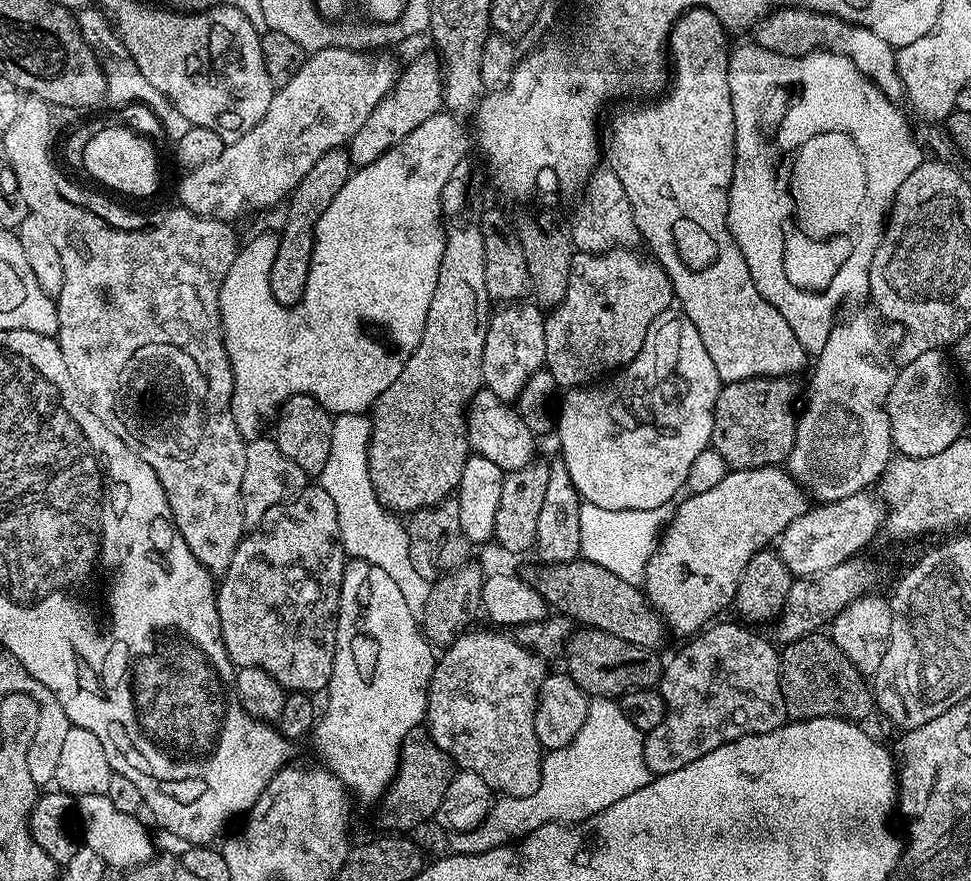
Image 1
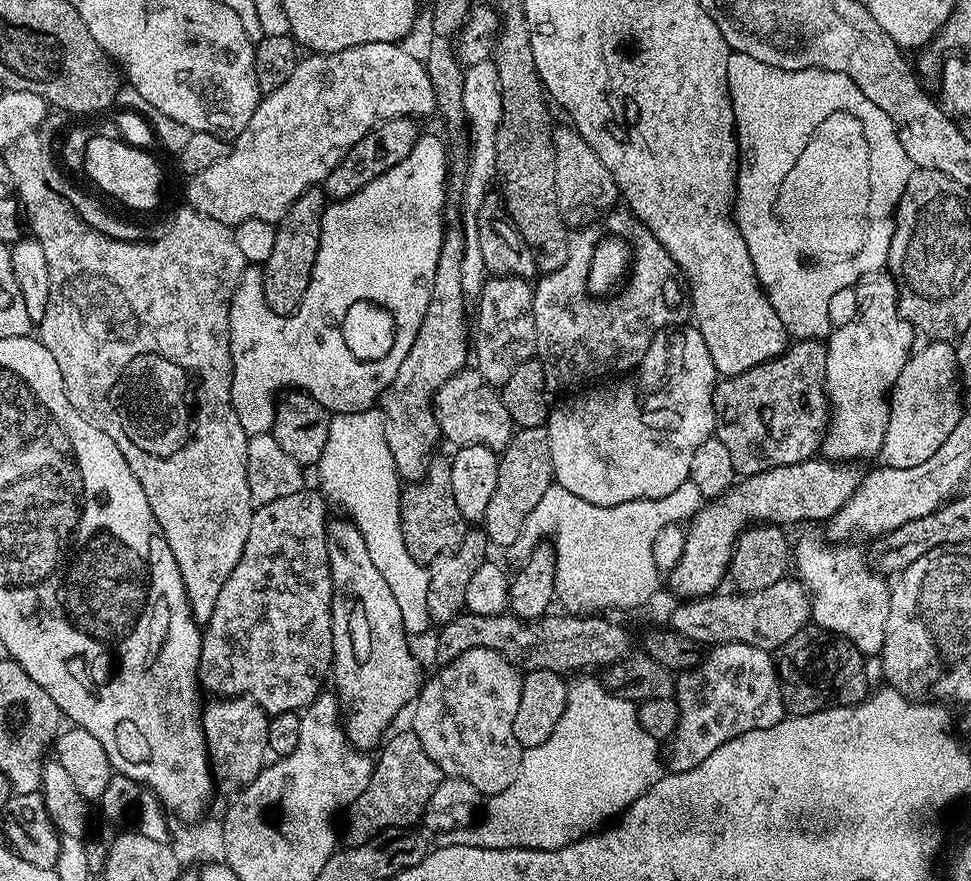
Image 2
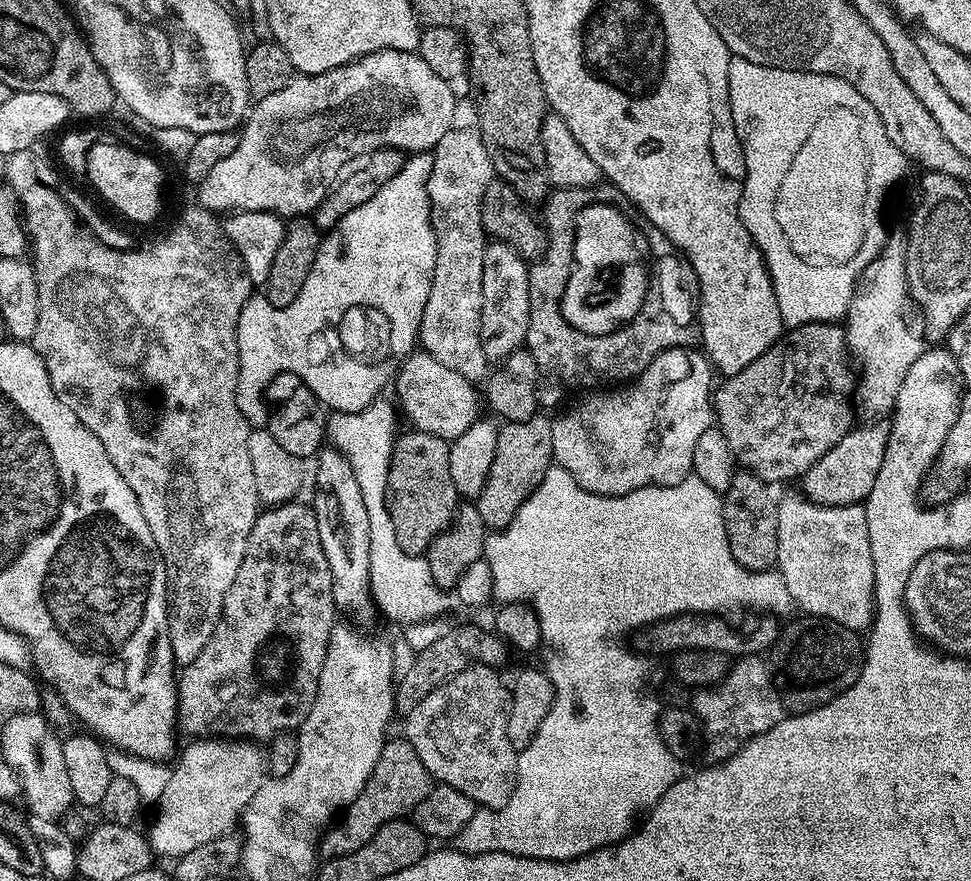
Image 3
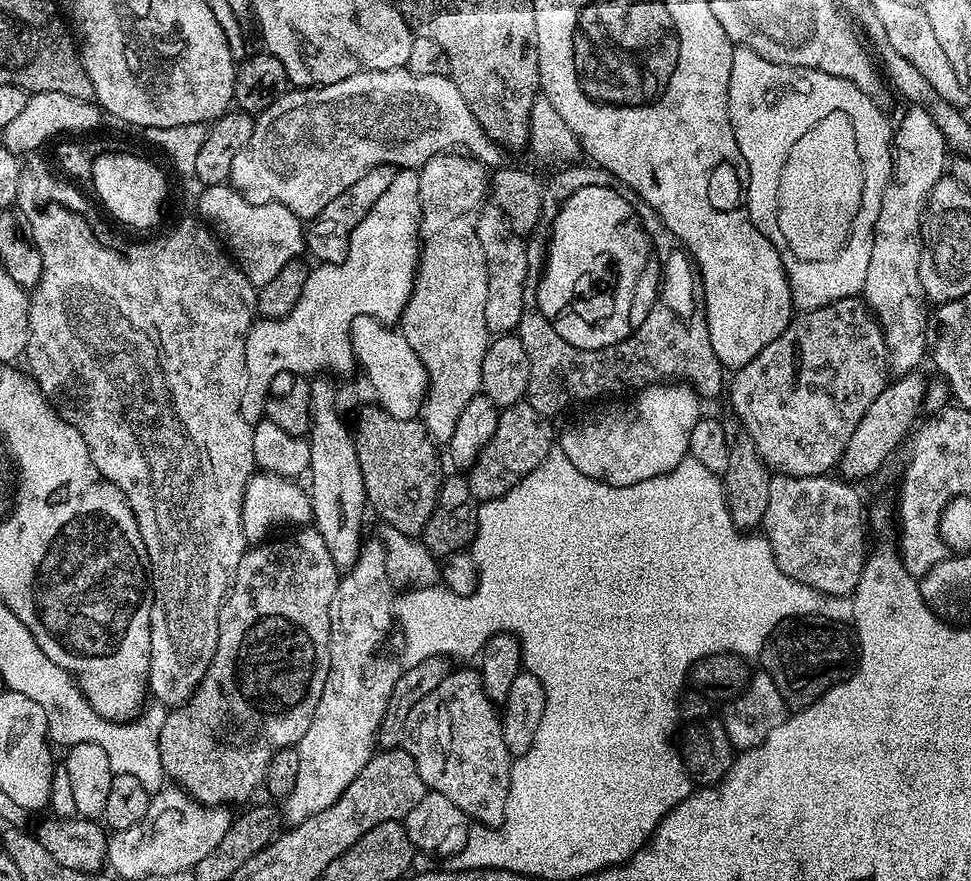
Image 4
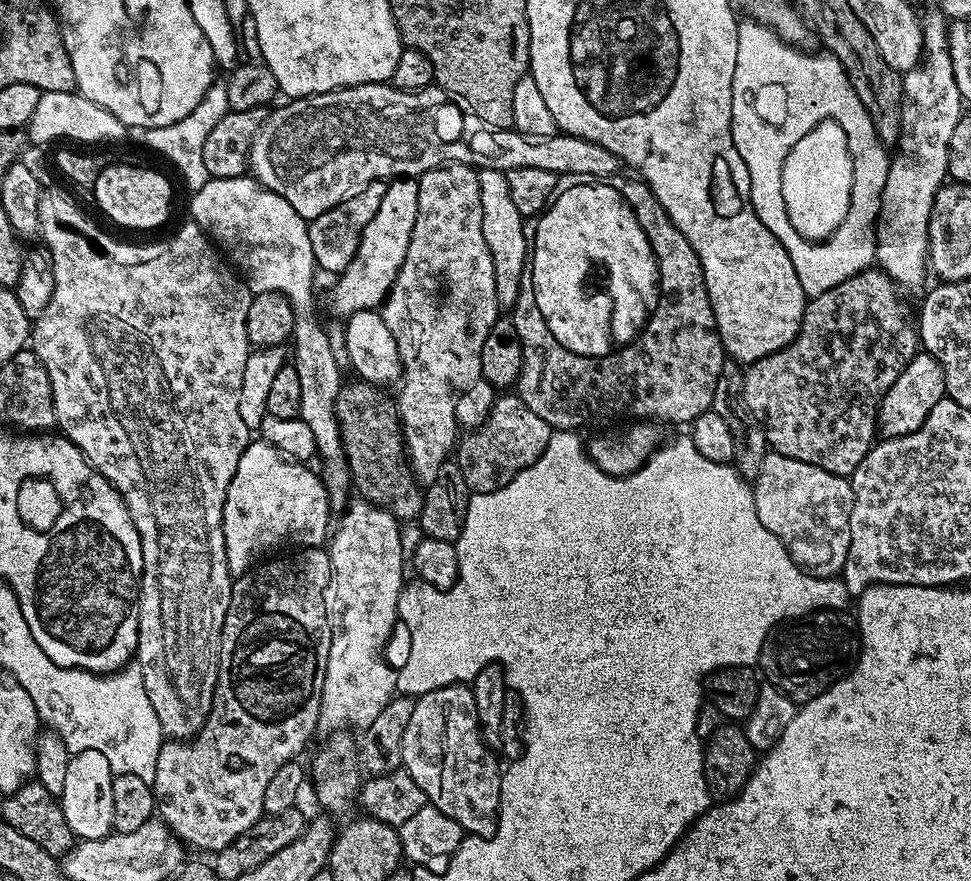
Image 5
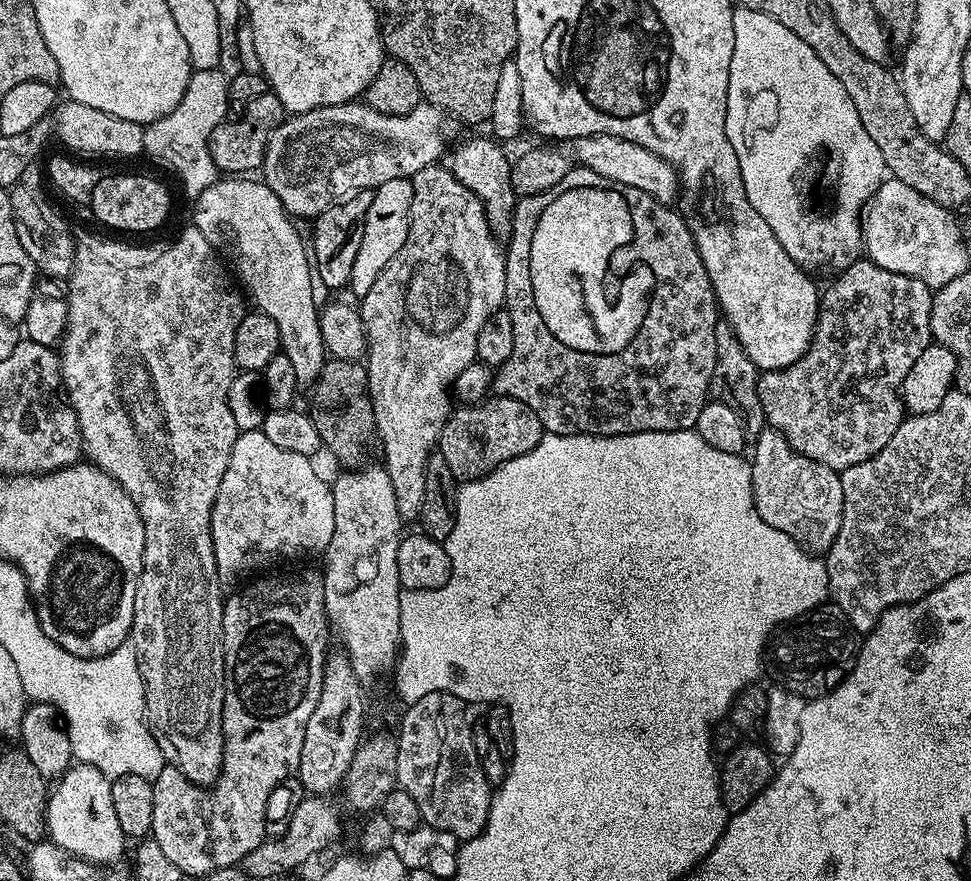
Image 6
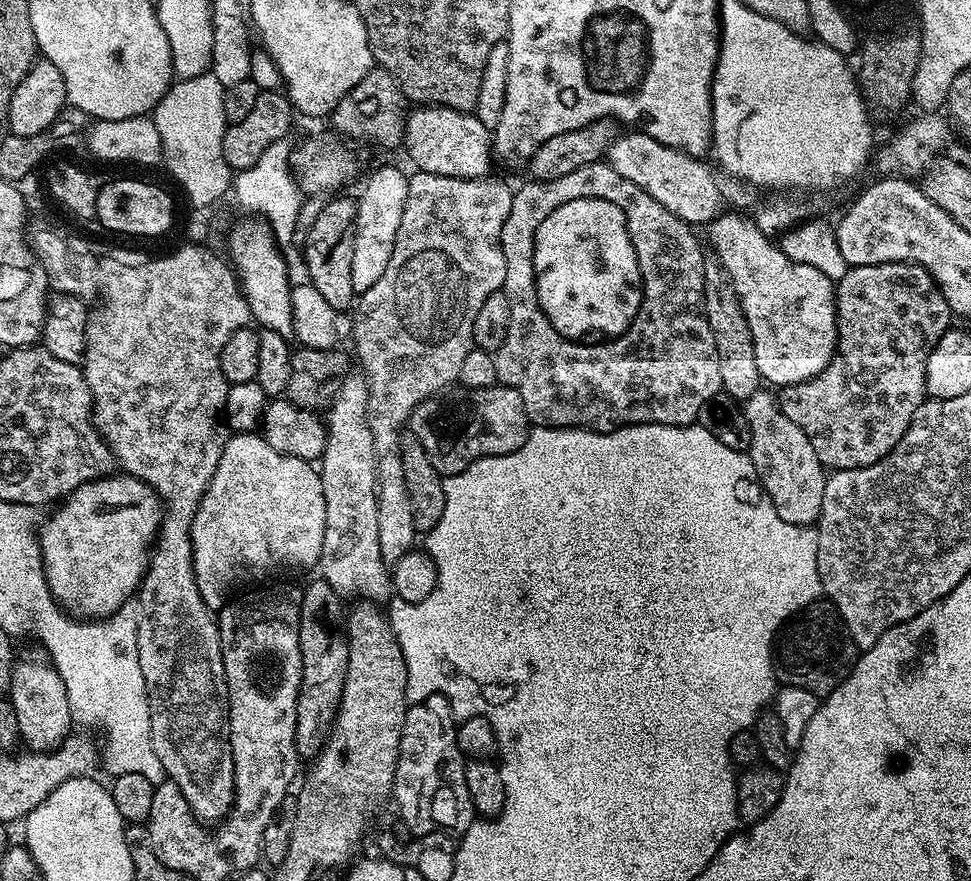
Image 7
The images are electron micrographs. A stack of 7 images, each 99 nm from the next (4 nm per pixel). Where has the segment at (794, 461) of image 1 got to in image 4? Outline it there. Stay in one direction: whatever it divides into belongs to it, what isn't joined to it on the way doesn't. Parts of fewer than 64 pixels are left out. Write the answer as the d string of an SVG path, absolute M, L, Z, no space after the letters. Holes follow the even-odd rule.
M912 106L908 110L900 120L900 128L898 124L892 134L892 177L888 179L888 185L882 194L878 218L874 222L870 266L866 269L866 282L862 293L864 303L874 313L876 321L884 331L888 347L888 367L897 377L917 371L921 367L920 359L925 359L928 350L926 330L930 308L926 303L922 282L918 278L920 251L924 248L924 211L928 205L930 190L934 190L938 181L945 179L946 169L950 164L949 146L942 136L942 131L935 125L934 118L924 107Z

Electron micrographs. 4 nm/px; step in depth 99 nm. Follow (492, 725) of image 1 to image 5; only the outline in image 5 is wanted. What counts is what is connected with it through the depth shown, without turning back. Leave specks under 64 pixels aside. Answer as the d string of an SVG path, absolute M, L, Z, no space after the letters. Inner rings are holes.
M468 684L430 690L412 705L410 722L402 734L402 768L422 786L425 801L454 818L465 833L490 837L500 824L502 764L480 736L478 710Z

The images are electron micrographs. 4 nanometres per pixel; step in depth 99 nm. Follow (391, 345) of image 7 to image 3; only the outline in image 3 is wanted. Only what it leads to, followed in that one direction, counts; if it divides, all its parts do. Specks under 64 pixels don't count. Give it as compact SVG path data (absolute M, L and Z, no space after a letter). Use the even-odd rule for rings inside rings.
M457 99L454 118L450 118L450 130L438 138L431 153L432 169L428 179L428 209L432 211L432 229L436 239L436 261L432 271L430 298L422 310L422 320L418 333L423 351L429 352L442 366L458 370L462 378L480 382L490 371L490 362L482 350L480 319L482 318L482 258L486 247L486 233L482 222L482 194L494 179L490 154L486 154L486 142L482 142L482 126L478 110L471 99Z

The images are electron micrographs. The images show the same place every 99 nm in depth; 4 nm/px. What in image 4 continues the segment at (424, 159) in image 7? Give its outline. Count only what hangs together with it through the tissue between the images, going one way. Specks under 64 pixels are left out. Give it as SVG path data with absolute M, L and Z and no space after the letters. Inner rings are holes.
M485 203L478 214L478 243L482 245L482 254L488 267L488 289L486 290L486 326L492 334L512 334L519 329L524 311L524 283L528 277L528 246L525 237L512 229L504 212L494 203Z

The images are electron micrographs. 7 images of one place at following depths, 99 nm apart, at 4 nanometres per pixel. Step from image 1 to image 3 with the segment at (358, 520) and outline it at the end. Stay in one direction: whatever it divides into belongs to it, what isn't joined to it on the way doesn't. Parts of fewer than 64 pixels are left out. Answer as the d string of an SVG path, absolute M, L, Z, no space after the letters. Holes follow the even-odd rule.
M377 398L357 412L332 412L328 416L327 439L331 447L337 448L350 462L350 470L354 474L355 481L362 492L362 506L366 506L366 518L370 518L370 570L368 571L372 586L372 597L375 607L388 620L393 620L399 626L420 624L424 620L436 620L439 612L444 608L445 589L438 587L435 578L430 574L430 566L424 556L406 554L402 546L398 546L398 534L394 534L394 521L390 519L390 510L386 502L386 482L390 466L392 465L392 445L398 439L396 432L397 409L391 399Z

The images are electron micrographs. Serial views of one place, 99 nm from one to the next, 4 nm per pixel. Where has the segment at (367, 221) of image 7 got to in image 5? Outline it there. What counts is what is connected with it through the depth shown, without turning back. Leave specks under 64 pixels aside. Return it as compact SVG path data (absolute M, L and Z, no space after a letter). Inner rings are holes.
M412 178L393 179L388 184L386 194L382 194L382 206L378 206L374 218L370 218L370 223L366 226L363 237L358 242L356 256L350 262L350 266L346 266L346 270L335 277L336 285L333 286L332 293L328 296L334 315L347 318L356 312L376 310L383 305L404 261L404 248L410 246L410 234L414 234L414 218L418 218L417 181Z

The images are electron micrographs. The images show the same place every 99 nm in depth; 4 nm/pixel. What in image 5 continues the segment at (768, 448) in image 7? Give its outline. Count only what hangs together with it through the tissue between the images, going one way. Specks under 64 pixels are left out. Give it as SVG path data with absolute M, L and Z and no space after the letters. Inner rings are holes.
M769 450L754 481L754 495L758 522L782 541L794 563L812 576L836 578L843 573L850 550L850 514L854 506L849 477L830 474L830 470L822 470L822 466L810 466L810 462L798 462L798 458L786 458L786 454Z

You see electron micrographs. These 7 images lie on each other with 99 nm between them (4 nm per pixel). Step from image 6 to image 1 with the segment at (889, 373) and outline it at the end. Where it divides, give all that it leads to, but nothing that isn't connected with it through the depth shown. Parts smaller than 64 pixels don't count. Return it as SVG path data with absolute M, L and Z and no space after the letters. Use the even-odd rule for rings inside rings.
M755 376L749 380L739 380L721 387L714 406L714 426L710 447L728 463L729 469L771 468L787 461L796 437L798 400L796 404L795 379L787 376Z

